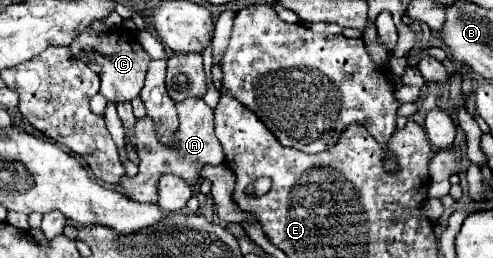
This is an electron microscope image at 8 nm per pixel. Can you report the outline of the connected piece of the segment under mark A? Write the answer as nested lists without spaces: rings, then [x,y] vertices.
[[[188,98],[176,104],[178,110],[178,130],[172,136],[170,144],[162,144],[156,136],[156,124],[150,116],[138,118],[132,132],[126,132],[126,140],[134,146],[138,158],[140,158],[140,170],[136,178],[122,176],[118,186],[124,190],[124,194],[136,202],[158,202],[158,180],[164,174],[180,176],[186,184],[196,184],[200,180],[200,170],[204,166],[218,166],[224,164],[224,152],[222,146],[214,134],[214,114],[212,108],[204,100]]]

